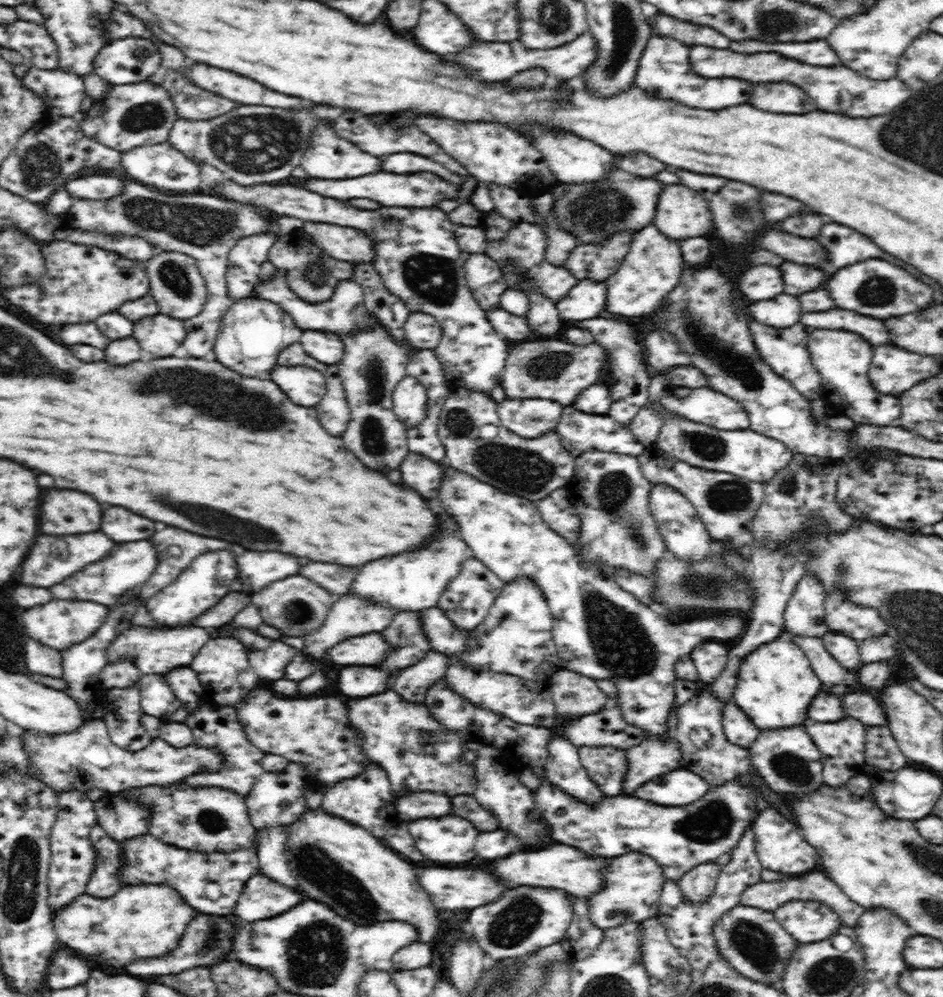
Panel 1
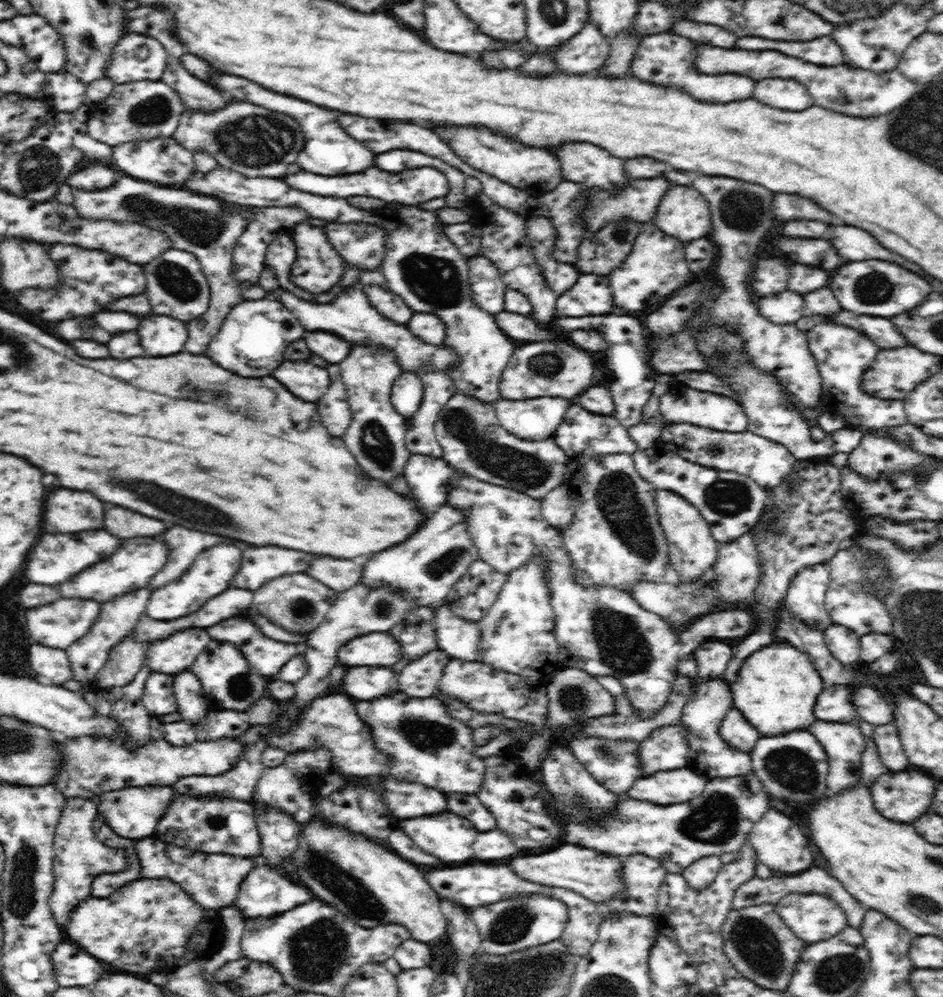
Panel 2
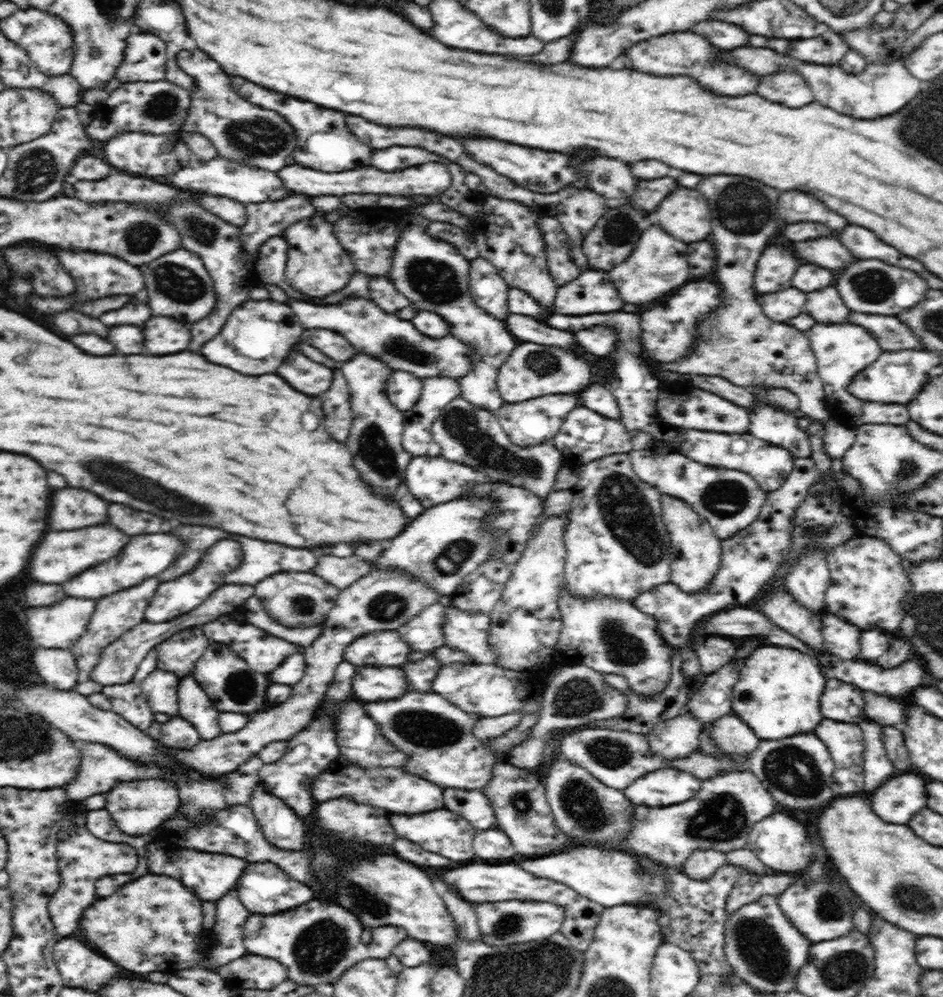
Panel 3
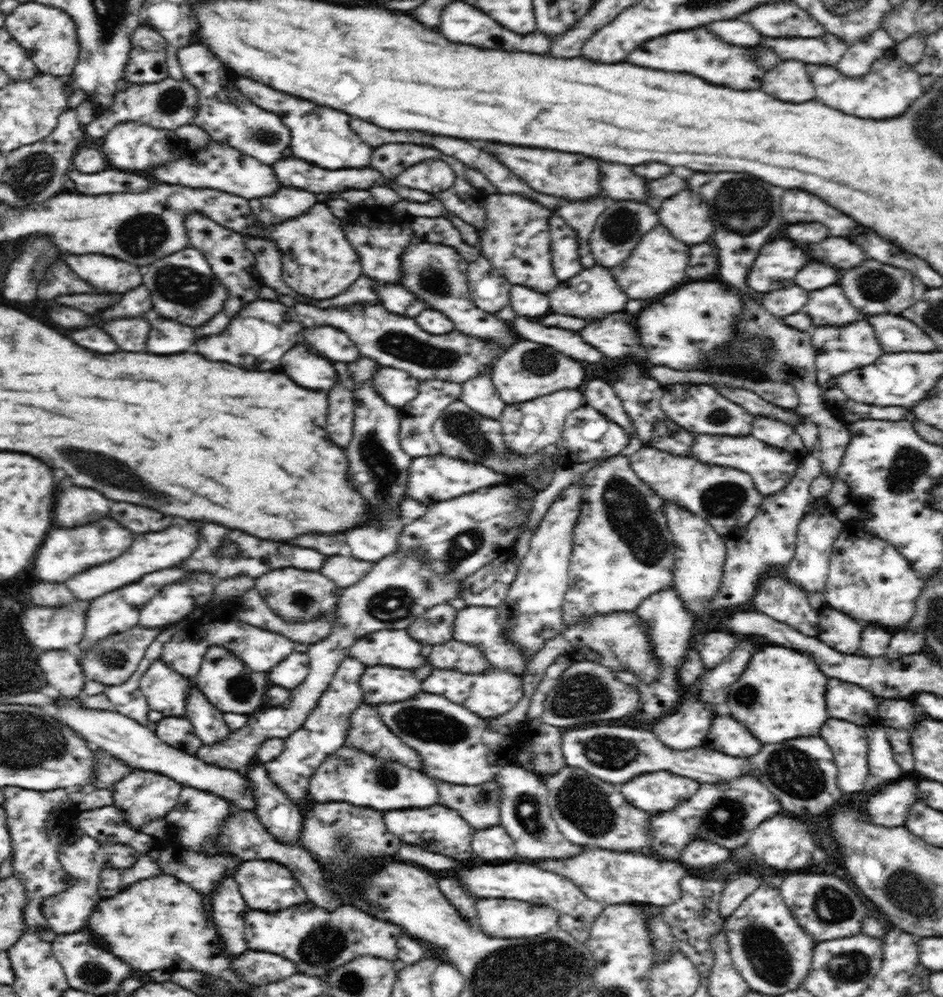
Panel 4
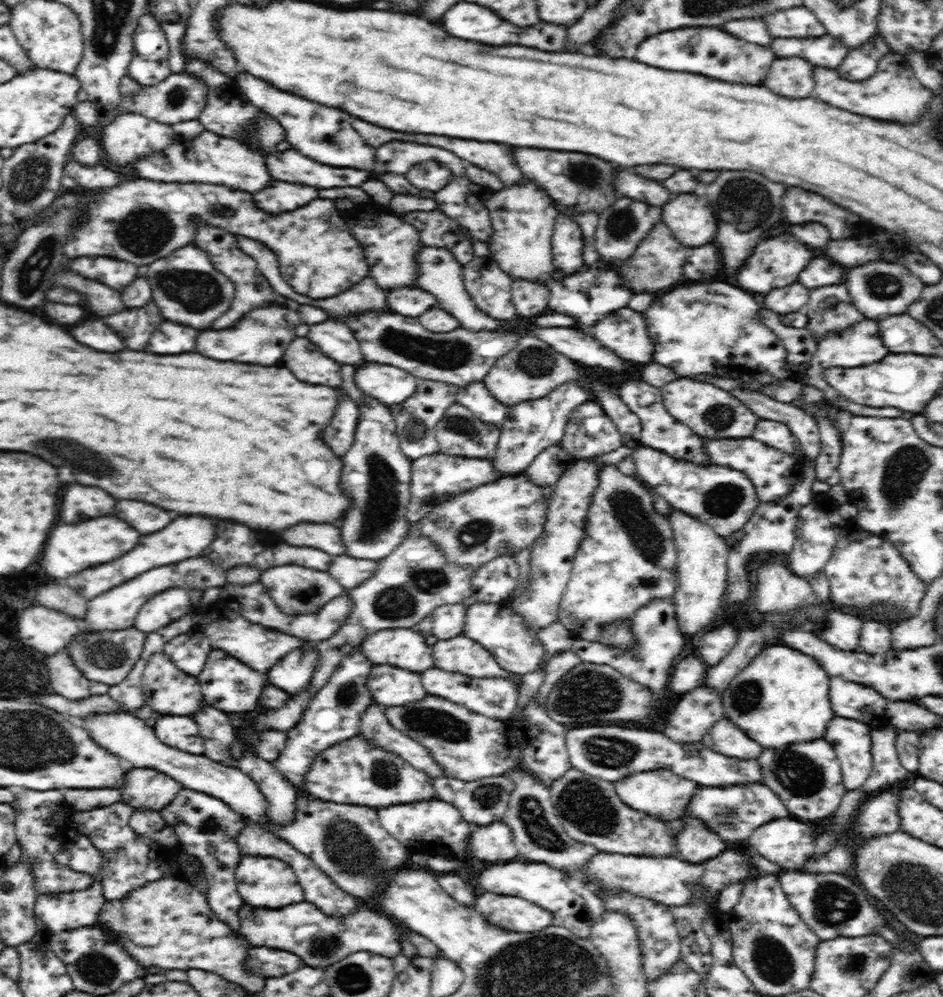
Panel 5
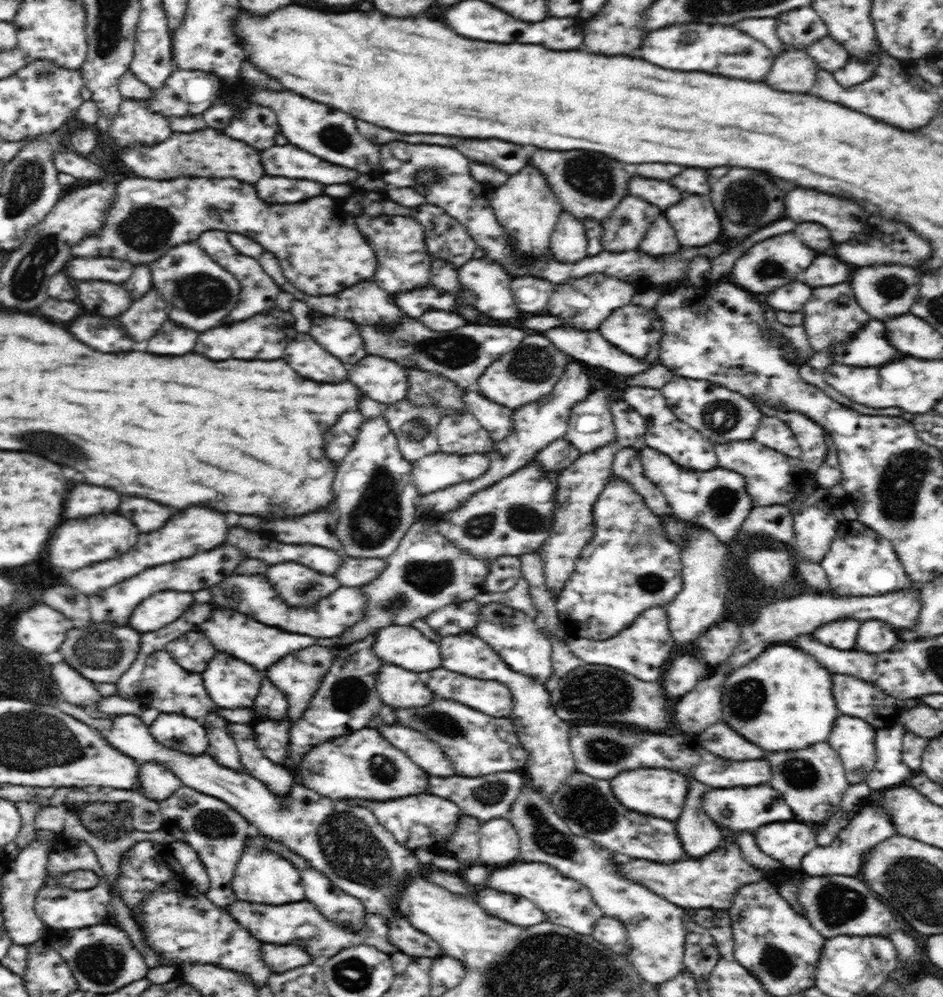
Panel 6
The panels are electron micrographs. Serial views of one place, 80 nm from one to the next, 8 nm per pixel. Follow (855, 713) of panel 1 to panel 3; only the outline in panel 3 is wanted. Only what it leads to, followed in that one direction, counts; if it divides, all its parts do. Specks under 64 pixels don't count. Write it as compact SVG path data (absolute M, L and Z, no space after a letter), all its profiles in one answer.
M864 692L864 713L870 721L878 722L878 725L892 726L904 722L904 702L898 704L892 697L874 694L874 692Z

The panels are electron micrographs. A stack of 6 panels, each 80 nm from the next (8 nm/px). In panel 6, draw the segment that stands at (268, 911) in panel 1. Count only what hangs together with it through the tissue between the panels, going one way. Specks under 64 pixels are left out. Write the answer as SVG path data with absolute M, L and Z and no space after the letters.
M261 836L248 837L245 844L245 850L241 854L238 865L236 866L236 876L232 880L232 886L236 890L238 900L254 902L258 904L290 904L292 902L302 901L304 896L304 887L300 886L300 872L290 861L280 858L280 855L266 851L261 844Z

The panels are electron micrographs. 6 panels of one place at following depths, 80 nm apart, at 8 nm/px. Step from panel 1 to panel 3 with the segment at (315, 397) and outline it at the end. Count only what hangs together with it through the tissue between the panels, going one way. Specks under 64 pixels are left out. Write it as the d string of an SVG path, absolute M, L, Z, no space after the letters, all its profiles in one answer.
M290 354L276 372L282 376L292 388L298 392L304 392L308 396L320 396L330 388L332 382L332 370L312 362L304 354Z

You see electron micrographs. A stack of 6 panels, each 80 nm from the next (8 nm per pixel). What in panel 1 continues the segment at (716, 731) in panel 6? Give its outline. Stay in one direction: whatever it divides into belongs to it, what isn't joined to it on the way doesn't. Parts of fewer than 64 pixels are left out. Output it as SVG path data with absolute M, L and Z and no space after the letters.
M727 704L723 710L723 732L729 742L742 747L758 738L760 730L748 720L748 716L744 716L744 712L740 712L740 708L736 708L736 704Z

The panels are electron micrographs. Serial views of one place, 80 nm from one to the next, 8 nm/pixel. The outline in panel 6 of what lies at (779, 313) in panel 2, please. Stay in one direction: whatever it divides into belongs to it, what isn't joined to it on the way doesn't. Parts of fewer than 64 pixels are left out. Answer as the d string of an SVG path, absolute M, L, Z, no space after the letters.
M792 282L788 286L777 288L775 291L765 294L761 300L765 307L774 308L775 311L800 312L804 304L808 302L812 294L812 288L800 282Z

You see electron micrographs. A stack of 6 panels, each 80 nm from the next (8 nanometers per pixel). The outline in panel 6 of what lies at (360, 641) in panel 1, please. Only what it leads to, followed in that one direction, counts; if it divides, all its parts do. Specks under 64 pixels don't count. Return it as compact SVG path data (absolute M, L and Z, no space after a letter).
M388 626L375 633L372 650L389 665L412 672L426 672L440 668L439 643L430 642L412 626Z

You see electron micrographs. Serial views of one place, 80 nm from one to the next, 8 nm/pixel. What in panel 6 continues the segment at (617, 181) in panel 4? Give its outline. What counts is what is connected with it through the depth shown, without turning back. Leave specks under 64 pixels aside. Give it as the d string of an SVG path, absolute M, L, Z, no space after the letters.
M634 176L628 182L628 195L640 196L646 202L666 210L672 204L680 202L682 192L678 192L674 186L670 186L668 182L660 182L660 180L648 180L642 176Z

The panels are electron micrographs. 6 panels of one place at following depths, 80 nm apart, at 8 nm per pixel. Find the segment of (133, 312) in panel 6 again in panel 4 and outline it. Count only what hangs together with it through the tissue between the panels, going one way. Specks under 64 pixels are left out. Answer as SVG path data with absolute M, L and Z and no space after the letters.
M146 318L112 320L112 322L104 322L104 328L114 338L120 350L146 352L146 338L150 332L150 322Z

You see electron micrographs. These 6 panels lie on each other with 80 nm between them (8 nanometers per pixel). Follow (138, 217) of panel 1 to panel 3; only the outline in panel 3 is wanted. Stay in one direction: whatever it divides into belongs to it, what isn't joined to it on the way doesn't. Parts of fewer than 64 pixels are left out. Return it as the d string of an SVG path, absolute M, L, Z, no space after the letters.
M119 170L116 172L118 174L110 172L110 176L102 180L71 180L75 188L75 197L84 202L131 202L149 208L163 208L165 220L169 220L182 237L182 249L200 256L214 283L216 309L190 326L190 348L200 350L204 342L212 340L222 330L232 311L250 299L249 290L262 285L256 268L250 265L250 255L244 251L241 228L206 210L198 201L194 201L189 191L170 186L165 181L148 180L140 178L140 175L130 176L131 173L120 174Z

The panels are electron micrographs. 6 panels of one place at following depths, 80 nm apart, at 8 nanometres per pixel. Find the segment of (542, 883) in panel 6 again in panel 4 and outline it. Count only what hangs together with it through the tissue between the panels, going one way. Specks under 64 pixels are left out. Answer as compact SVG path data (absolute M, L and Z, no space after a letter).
M502 864L502 866L474 866L470 870L460 872L460 882L464 890L475 899L480 898L512 898L527 903L546 905L558 911L559 928L566 930L576 940L584 943L590 938L590 930L595 918L605 907L604 902L590 900L571 880L540 870L530 864Z

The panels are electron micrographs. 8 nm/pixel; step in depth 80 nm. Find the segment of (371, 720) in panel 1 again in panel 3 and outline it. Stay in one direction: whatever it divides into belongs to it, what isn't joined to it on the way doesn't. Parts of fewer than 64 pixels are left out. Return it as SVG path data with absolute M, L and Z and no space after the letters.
M408 692L392 700L368 703L364 708L384 739L408 757L403 770L436 784L442 790L482 790L492 778L494 765L498 761L508 762L508 751L494 753L492 739L480 741L474 736L474 726L480 717L465 712L440 693Z

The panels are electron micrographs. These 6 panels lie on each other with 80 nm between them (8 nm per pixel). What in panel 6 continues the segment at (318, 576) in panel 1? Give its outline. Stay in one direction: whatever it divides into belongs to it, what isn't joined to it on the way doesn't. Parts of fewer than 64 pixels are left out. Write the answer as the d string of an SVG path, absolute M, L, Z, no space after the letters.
M344 556L336 578L340 586L362 586L374 580L384 569L386 558L352 558Z

